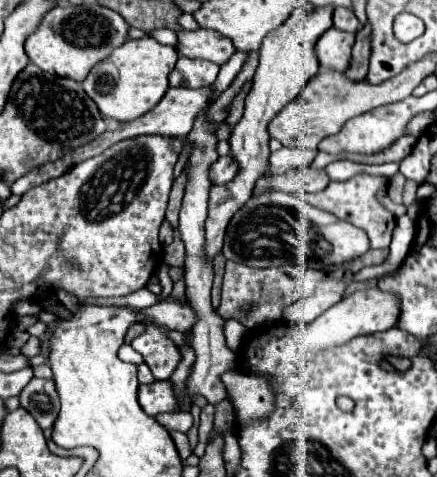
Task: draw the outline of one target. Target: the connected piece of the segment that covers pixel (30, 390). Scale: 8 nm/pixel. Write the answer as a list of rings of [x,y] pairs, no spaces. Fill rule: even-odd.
[[[32,378],[32,382],[20,394],[20,406],[32,414],[42,430],[50,430],[60,412],[60,400],[54,382]]]

